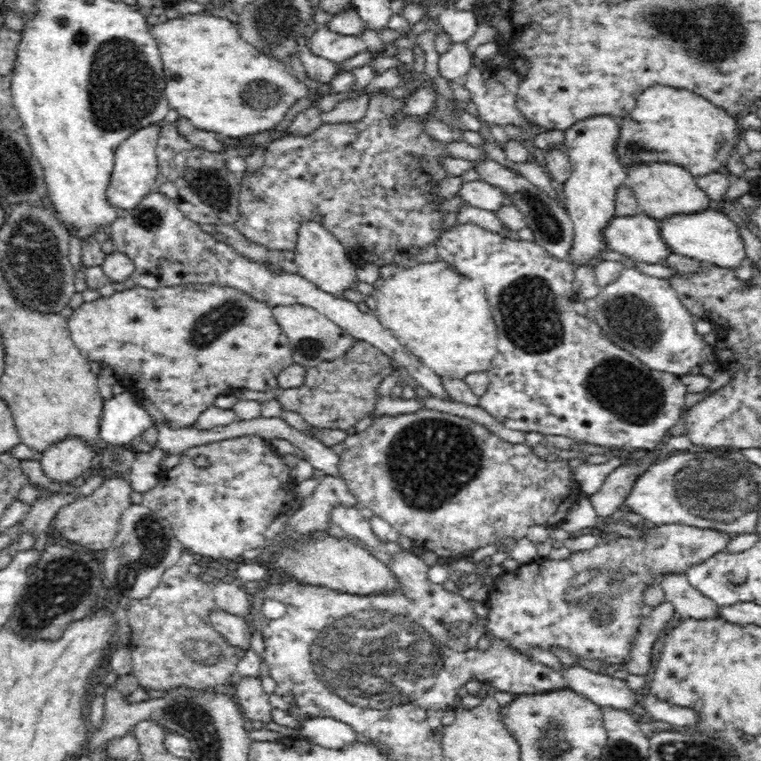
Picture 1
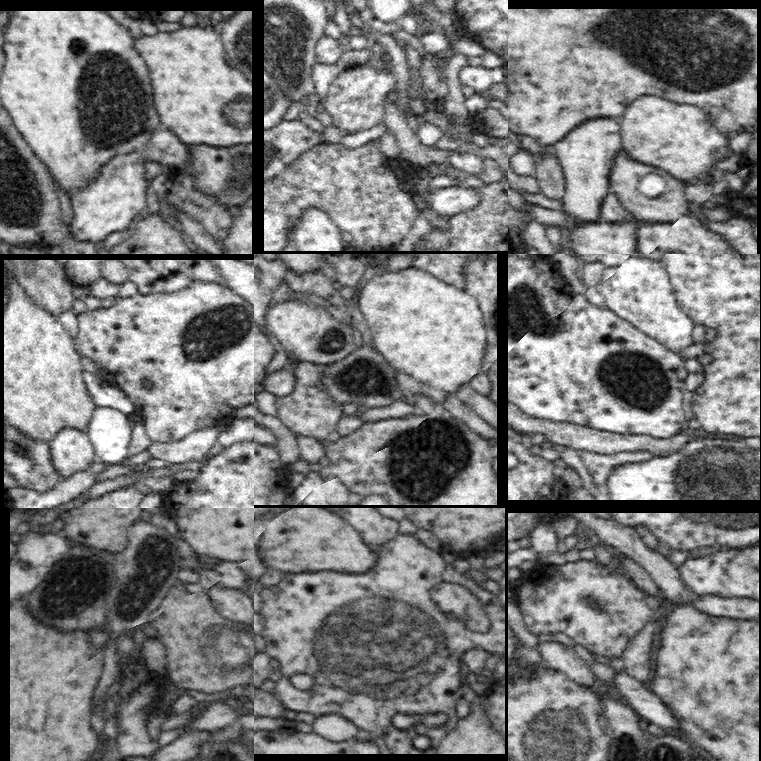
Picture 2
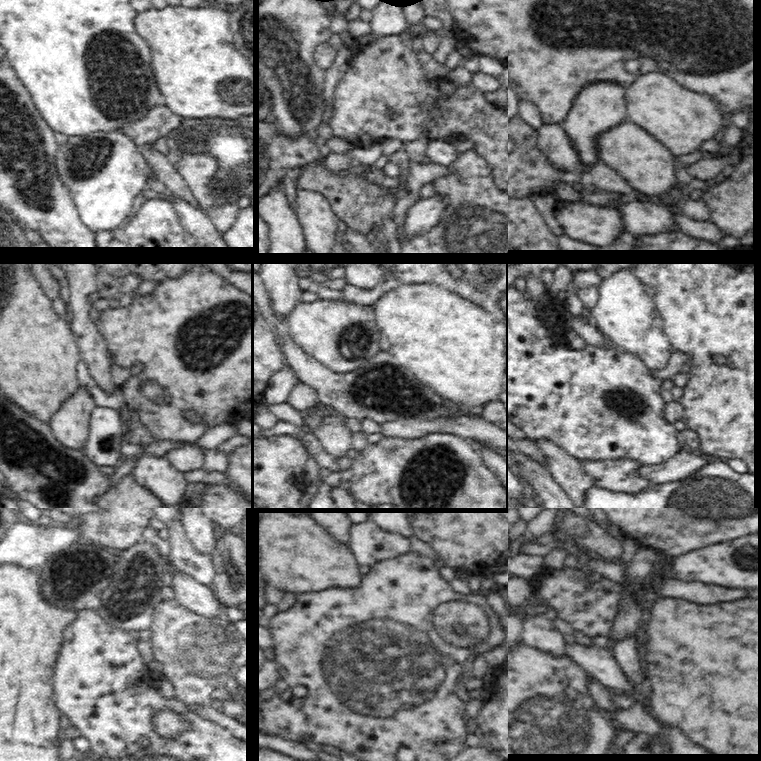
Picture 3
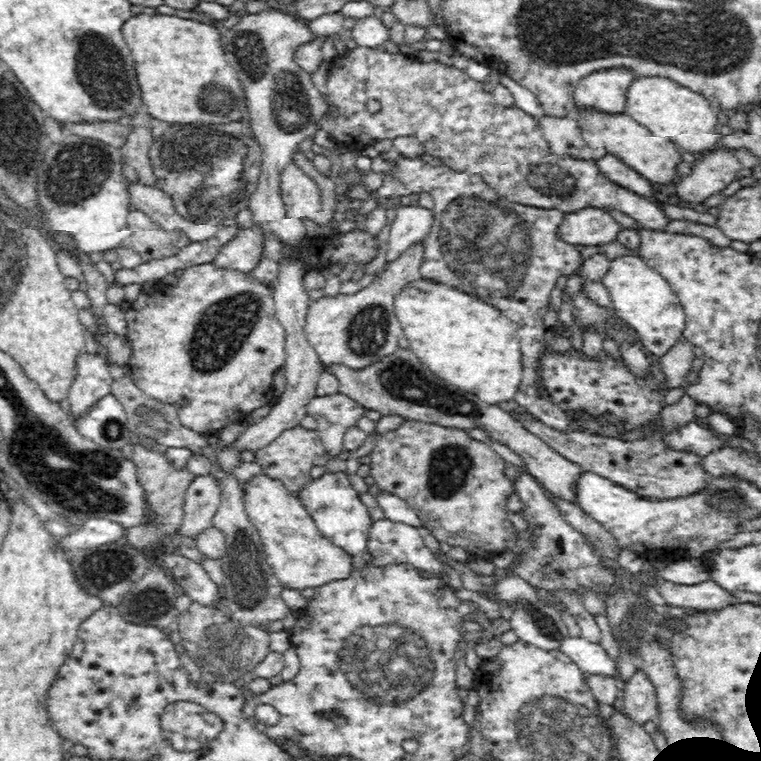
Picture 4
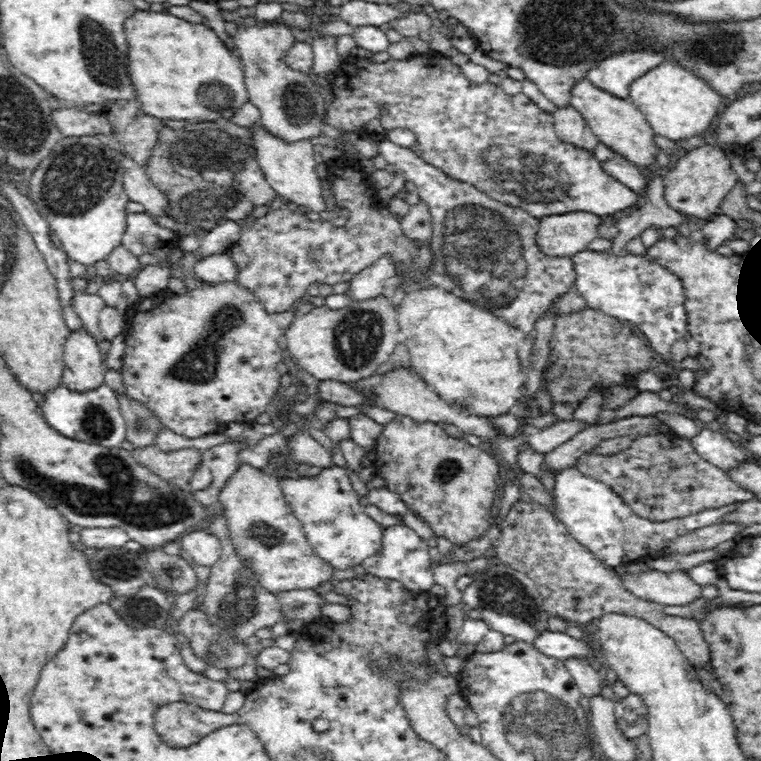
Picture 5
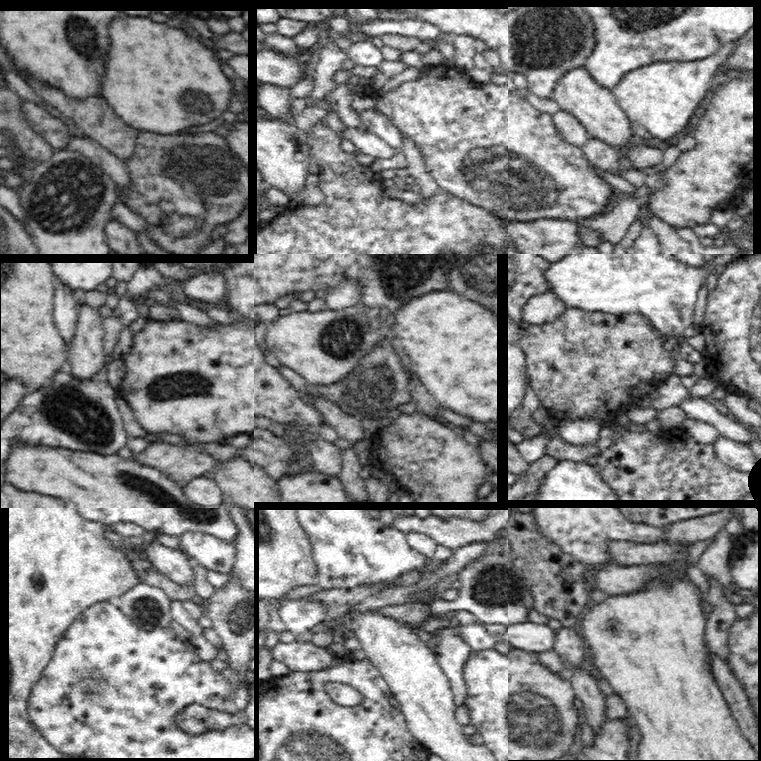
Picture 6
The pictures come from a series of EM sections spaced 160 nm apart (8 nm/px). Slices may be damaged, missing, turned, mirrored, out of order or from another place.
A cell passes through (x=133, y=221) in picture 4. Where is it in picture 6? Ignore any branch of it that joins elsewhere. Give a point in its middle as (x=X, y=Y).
(x=122, y=240)

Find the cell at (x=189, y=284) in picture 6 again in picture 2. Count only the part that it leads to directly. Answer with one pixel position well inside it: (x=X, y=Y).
(x=366, y=194)

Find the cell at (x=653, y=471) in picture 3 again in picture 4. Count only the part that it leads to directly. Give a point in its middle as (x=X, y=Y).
(x=726, y=462)

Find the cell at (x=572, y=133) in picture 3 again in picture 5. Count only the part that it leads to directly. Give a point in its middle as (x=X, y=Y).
(x=616, y=75)

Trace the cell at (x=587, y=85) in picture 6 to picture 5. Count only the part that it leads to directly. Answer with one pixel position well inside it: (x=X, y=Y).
(x=618, y=123)

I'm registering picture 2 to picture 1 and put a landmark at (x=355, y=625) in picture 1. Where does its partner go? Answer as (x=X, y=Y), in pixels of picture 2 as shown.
(x=359, y=613)

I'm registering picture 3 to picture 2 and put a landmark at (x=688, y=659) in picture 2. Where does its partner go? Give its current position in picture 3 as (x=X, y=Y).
(x=681, y=651)

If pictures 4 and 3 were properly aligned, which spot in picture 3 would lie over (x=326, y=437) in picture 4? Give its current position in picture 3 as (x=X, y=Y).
(x=317, y=448)

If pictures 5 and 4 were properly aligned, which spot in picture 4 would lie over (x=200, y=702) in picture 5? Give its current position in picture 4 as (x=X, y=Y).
(x=207, y=701)

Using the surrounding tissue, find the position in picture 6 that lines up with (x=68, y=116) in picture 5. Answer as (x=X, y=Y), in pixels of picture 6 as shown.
(x=62, y=127)

